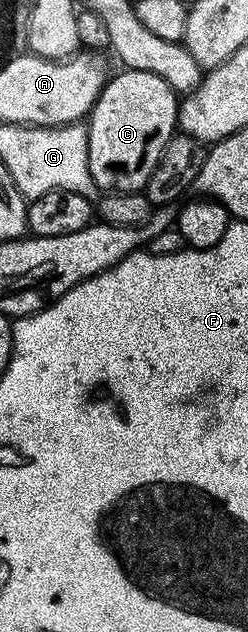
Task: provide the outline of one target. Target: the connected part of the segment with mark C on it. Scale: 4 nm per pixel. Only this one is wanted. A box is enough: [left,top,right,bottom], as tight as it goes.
[87,68,180,193]

